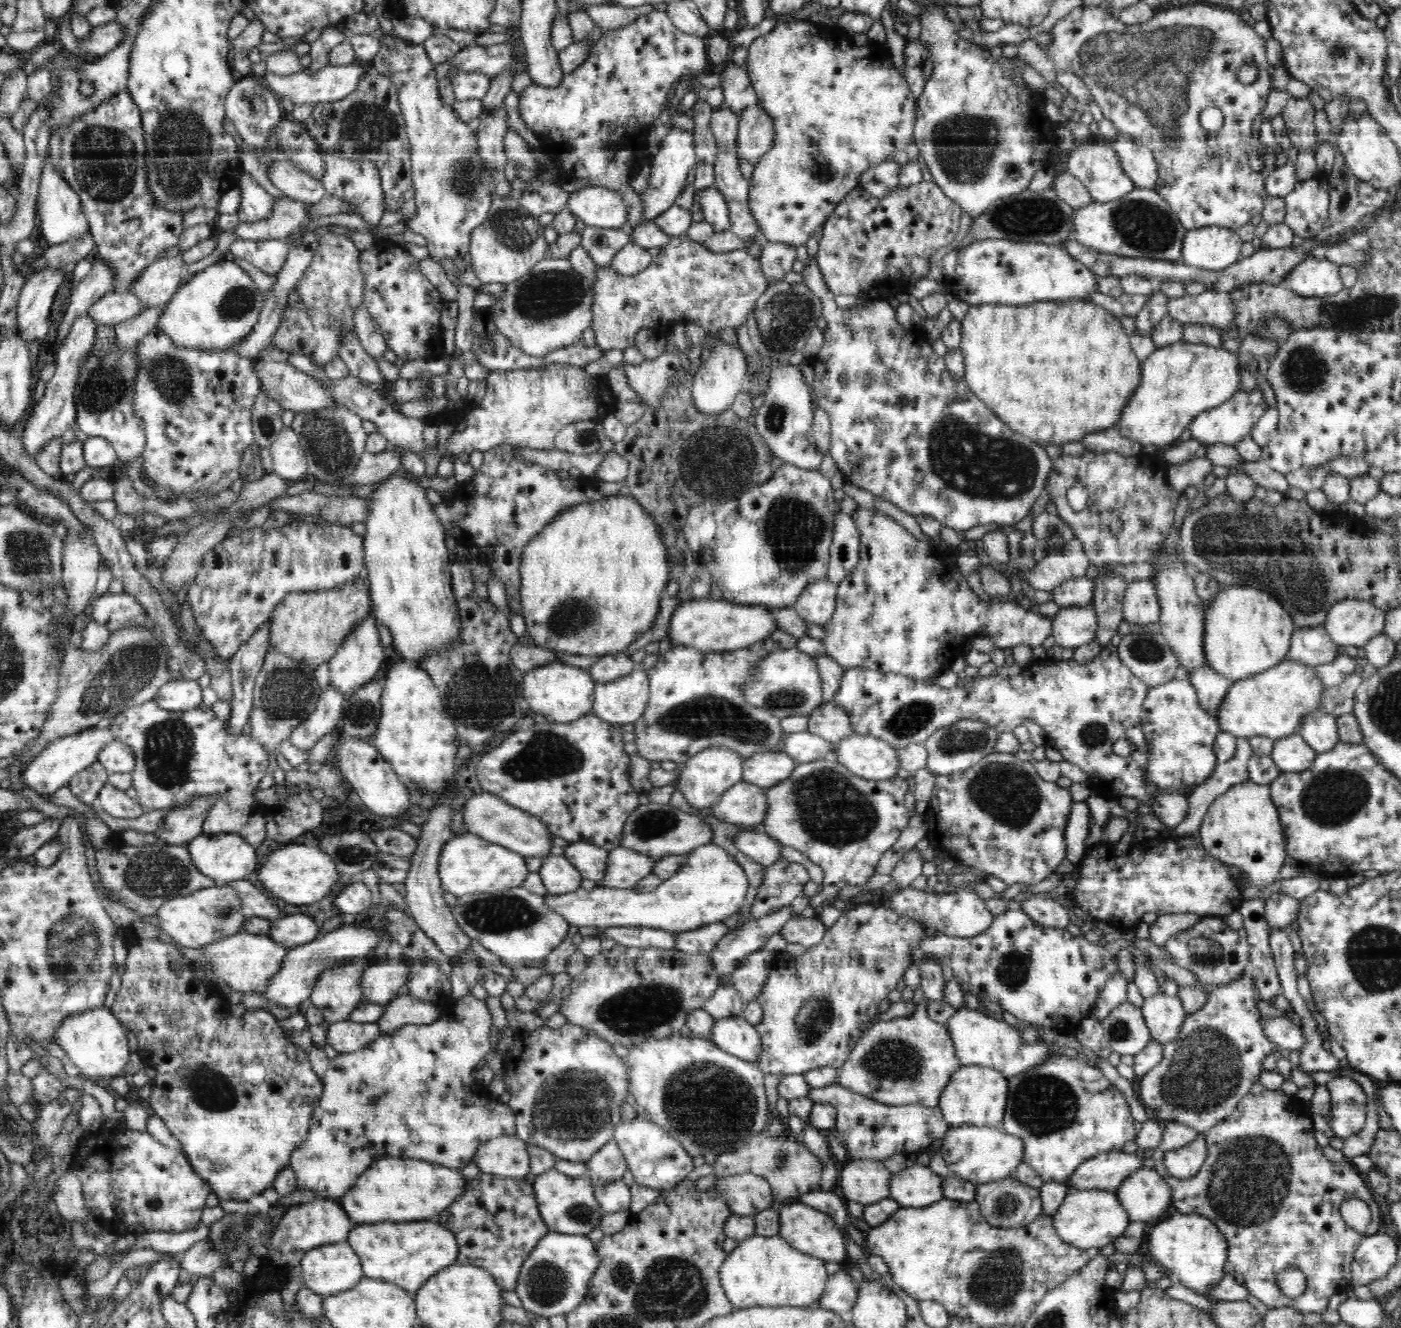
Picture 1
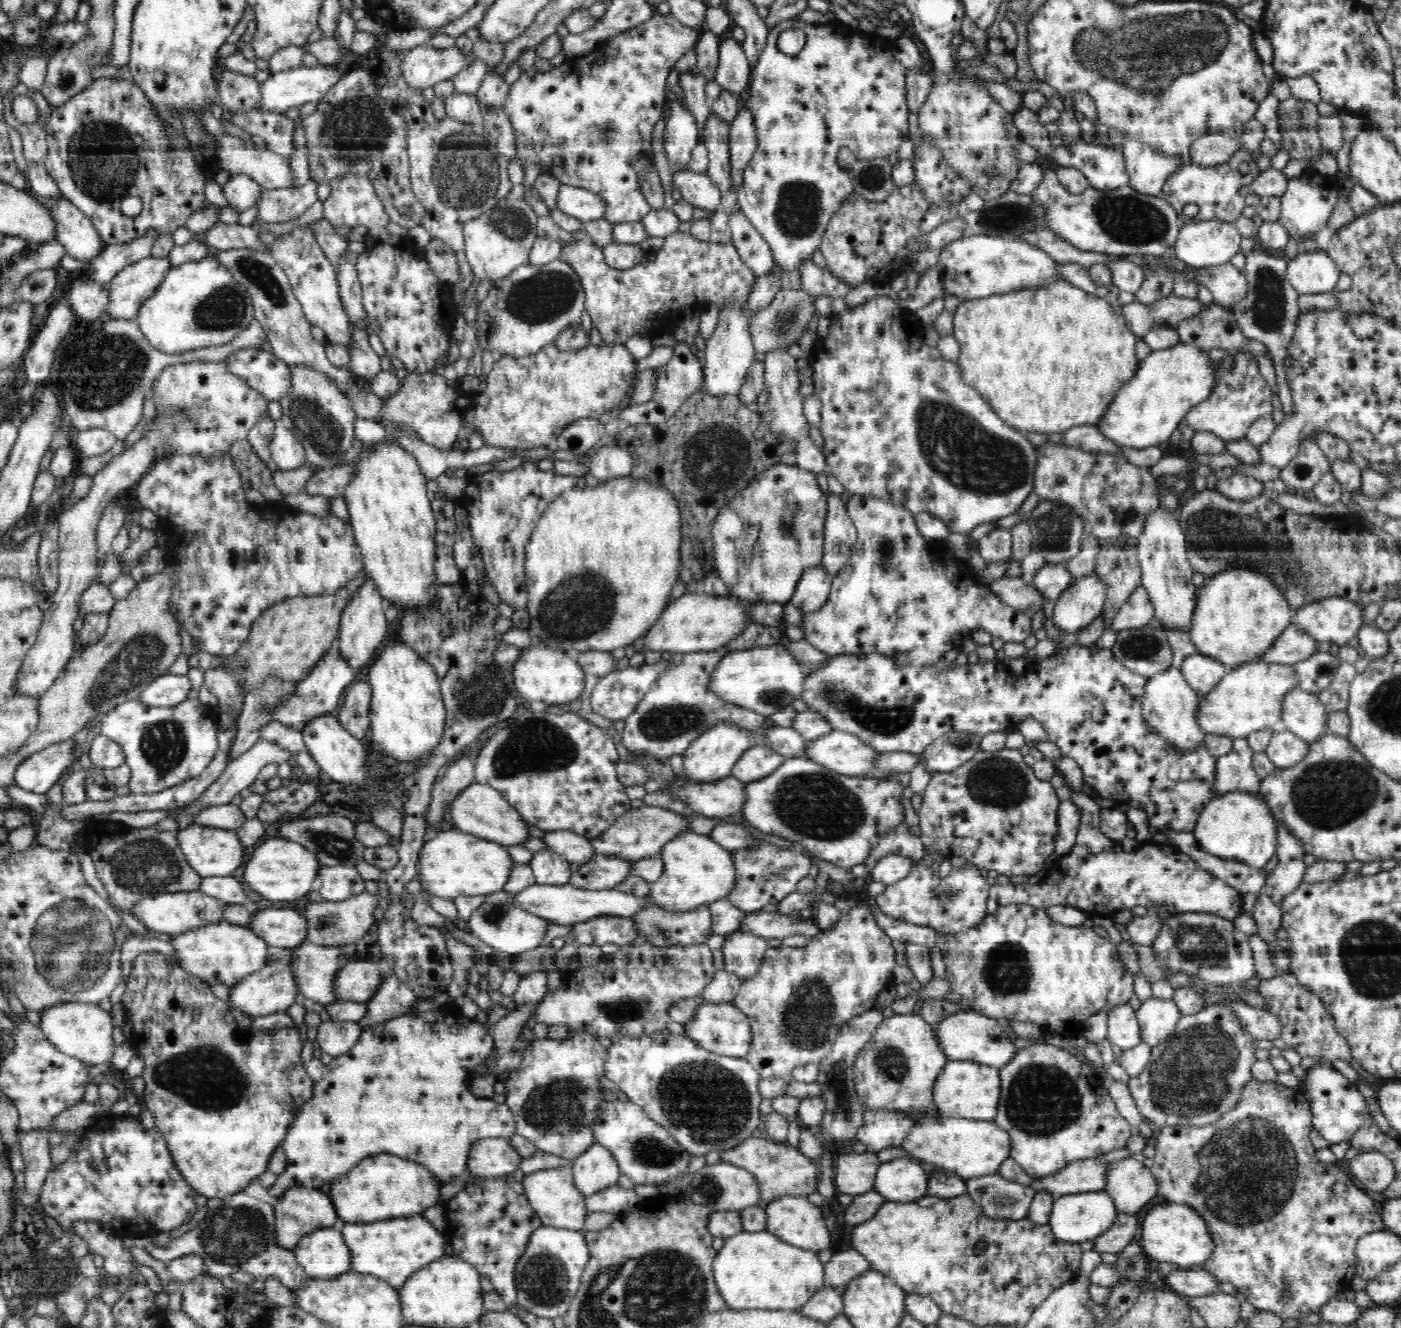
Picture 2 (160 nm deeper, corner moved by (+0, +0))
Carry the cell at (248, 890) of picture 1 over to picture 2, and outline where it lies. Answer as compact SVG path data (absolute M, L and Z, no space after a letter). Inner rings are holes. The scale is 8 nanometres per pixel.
M232 875L201 877L197 890L208 896L214 896L226 904L248 905L251 900L242 883L243 881L238 881Z

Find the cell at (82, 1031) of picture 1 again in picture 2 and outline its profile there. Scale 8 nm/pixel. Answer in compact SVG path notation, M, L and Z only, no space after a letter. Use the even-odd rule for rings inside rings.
M58 1003L41 1012L40 1028L43 1030L45 1039L60 1052L89 1066L111 1062L114 1050L116 1050L112 1039L114 1027L110 1013L92 1003Z

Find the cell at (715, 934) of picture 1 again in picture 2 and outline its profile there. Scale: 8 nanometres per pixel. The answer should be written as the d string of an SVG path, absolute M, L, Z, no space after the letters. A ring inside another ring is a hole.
M646 905L641 911L635 912L634 929L639 935L644 936L650 944L658 947L690 946L707 942L708 937L713 935L712 918L709 907L698 907L697 909L684 912L666 911L660 905Z

